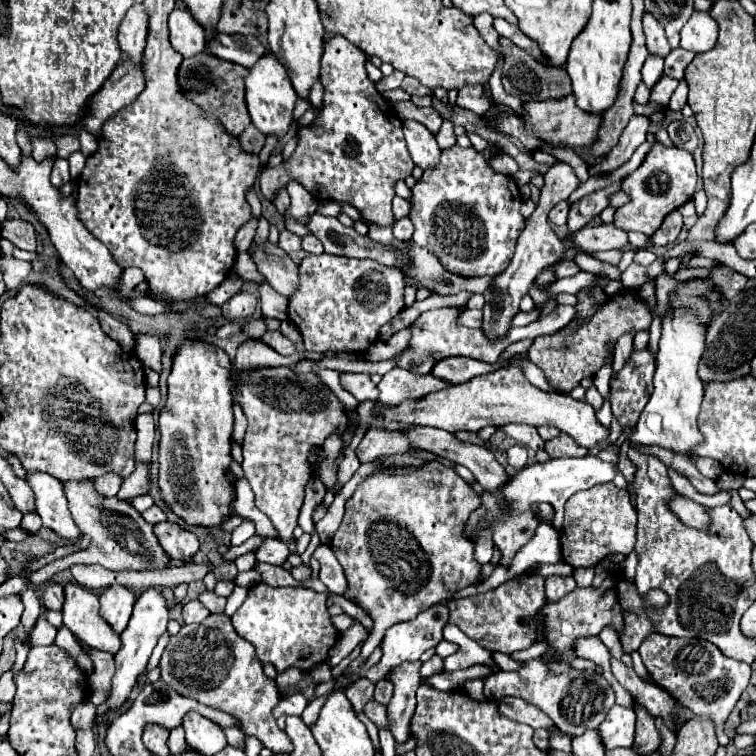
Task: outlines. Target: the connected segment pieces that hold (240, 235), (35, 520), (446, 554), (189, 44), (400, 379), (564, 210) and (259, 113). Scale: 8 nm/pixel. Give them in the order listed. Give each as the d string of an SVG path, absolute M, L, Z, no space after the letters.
M254 216L244 224L236 233L234 246L238 253L247 252L253 242L257 230L257 219Z
M28 512L28 514L24 514L24 518L22 518L22 524L20 524L26 532L30 532L30 534L36 534L38 530L40 530L40 526L42 526L42 522L40 522L40 516L36 514L36 512Z
M428 460L422 468L402 476L386 472L372 474L356 488L352 498L346 500L346 514L340 528L332 536L330 548L342 564L350 586L346 598L358 600L374 620L374 628L364 640L360 656L352 660L346 670L346 674L352 674L348 676L350 680L360 678L362 662L374 652L374 648L378 648L388 626L416 618L422 610L428 610L430 606L450 598L454 592L478 580L480 566L476 566L472 558L472 544L468 544L460 534L464 528L464 518L468 518L476 506L480 506L480 496L454 472L454 468L448 468L438 460Z
M174 8L170 12L168 28L170 28L170 42L172 42L172 46L184 58L194 56L198 52L204 52L204 48L206 48L204 28L188 10Z
M394 368L386 372L378 384L380 390L378 402L386 408L392 408L392 406L400 406L406 400L416 402L428 396L430 392L438 392L450 386L452 386L450 382L440 380L434 374L416 374L404 368Z
M564 200L560 204L556 204L550 214L548 214L548 220L554 222L554 224L566 224L568 222L568 210L570 210L570 204Z
M270 52L264 54L252 68L246 78L246 104L248 112L252 118L252 124L262 132L262 134L276 134L282 138L292 122L292 110L298 100L296 90L292 90L292 82L288 78L288 72L284 70L282 62L276 60Z

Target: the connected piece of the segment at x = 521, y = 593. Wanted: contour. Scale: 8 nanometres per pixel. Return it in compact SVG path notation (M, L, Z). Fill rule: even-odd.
M524 572L486 594L452 600L448 604L448 610L450 622L456 624L466 636L476 640L480 646L490 652L498 650L504 654L512 654L516 650L526 650L532 646L532 638L536 638L536 634L532 634L532 626L528 628L528 618L532 618L532 614L536 614L536 610L540 610L544 602L544 578L534 572Z

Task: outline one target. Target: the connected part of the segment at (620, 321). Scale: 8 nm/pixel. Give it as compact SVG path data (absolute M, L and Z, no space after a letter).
M660 274L654 280L654 296L656 296L656 306L654 310L648 306L648 302L638 294L638 290L628 290L622 288L616 296L608 298L608 302L604 302L596 314L592 314L592 318L584 324L578 324L576 320L572 320L568 326L564 326L562 330L548 334L548 336L538 336L530 350L528 350L528 358L546 374L548 384L554 390L560 390L564 394L568 394L570 390L574 390L576 386L580 386L580 382L584 378L594 378L596 372L612 362L614 358L614 348L616 342L622 334L636 334L640 330L648 330L654 314L658 314L660 318L668 316L668 308L670 308L670 296L672 292L684 282L668 276L668 274Z

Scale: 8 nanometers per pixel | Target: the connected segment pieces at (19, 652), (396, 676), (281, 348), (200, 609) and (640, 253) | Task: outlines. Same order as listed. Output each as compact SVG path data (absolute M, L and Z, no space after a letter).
M14 637L14 646L16 649L16 662L14 662L14 666L12 666L12 672L16 674L22 666L24 666L24 660L26 660L26 654L28 654L28 648L24 646L23 642L18 639L18 637Z
M404 662L394 668L390 680L394 682L394 696L388 704L388 726L398 744L412 738L410 722L416 712L416 690L420 686L422 662Z
M276 330L276 332L266 332L264 336L262 336L262 340L268 344L268 346L272 346L276 352L280 352L282 356L294 356L298 350L296 350L296 344L290 340L290 338L286 338L280 330Z
M192 600L192 602L186 602L184 604L182 616L184 616L184 622L186 624L194 624L194 622L202 622L204 618L208 618L210 616L210 610L204 608L198 600Z
M638 248L634 254L634 262L642 266L650 266L654 260L656 260L656 254L654 250L648 250L648 248Z

